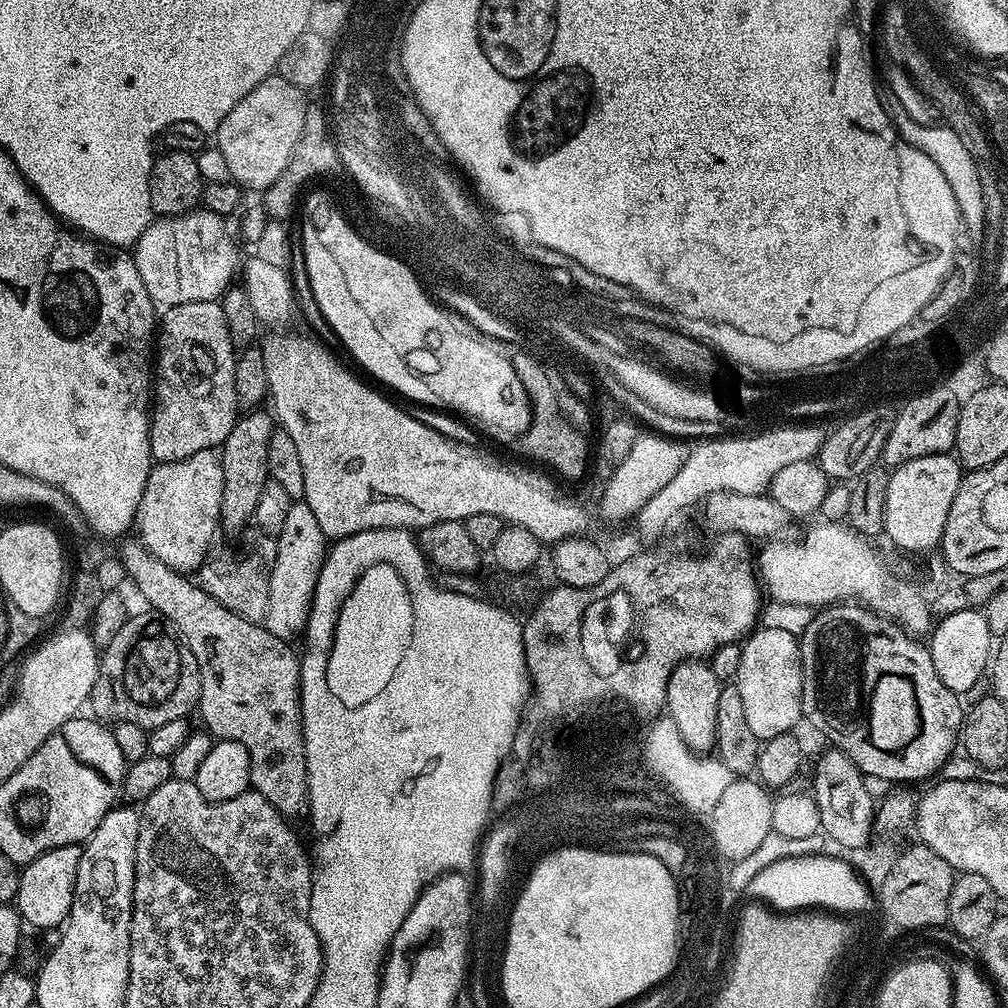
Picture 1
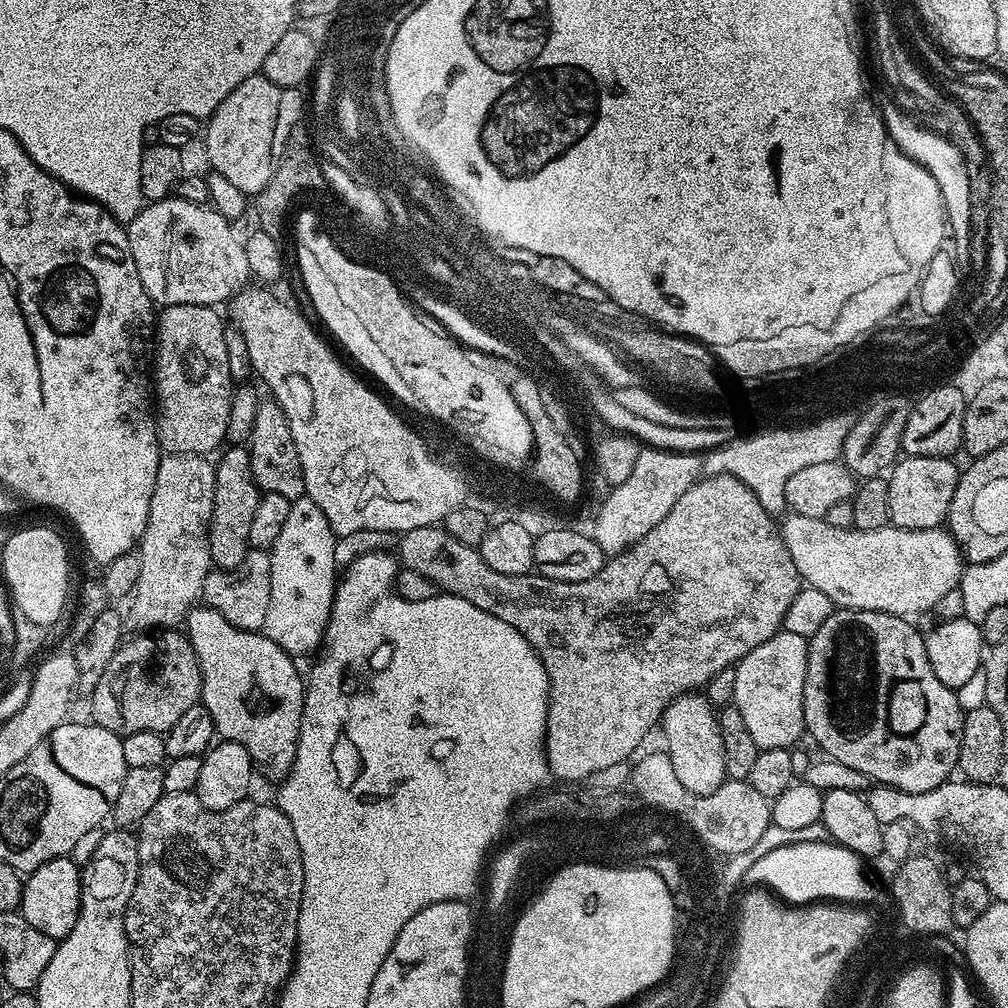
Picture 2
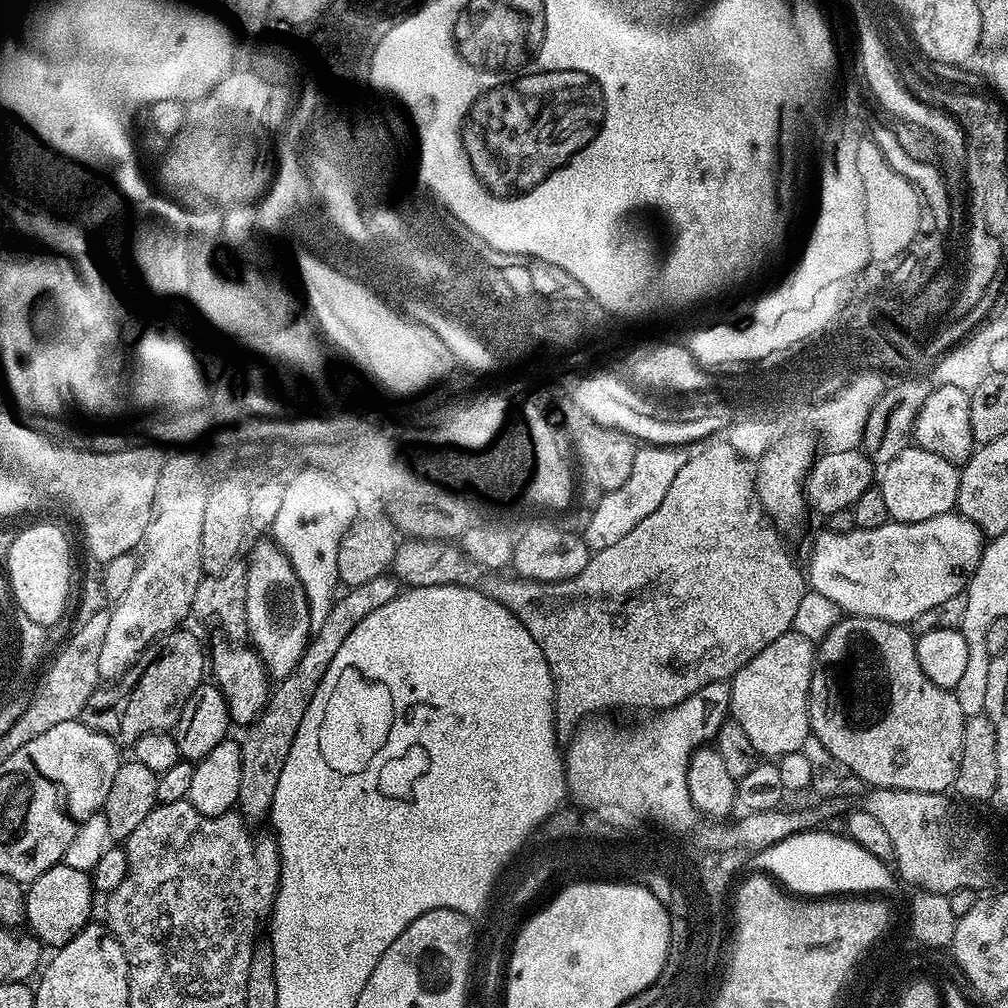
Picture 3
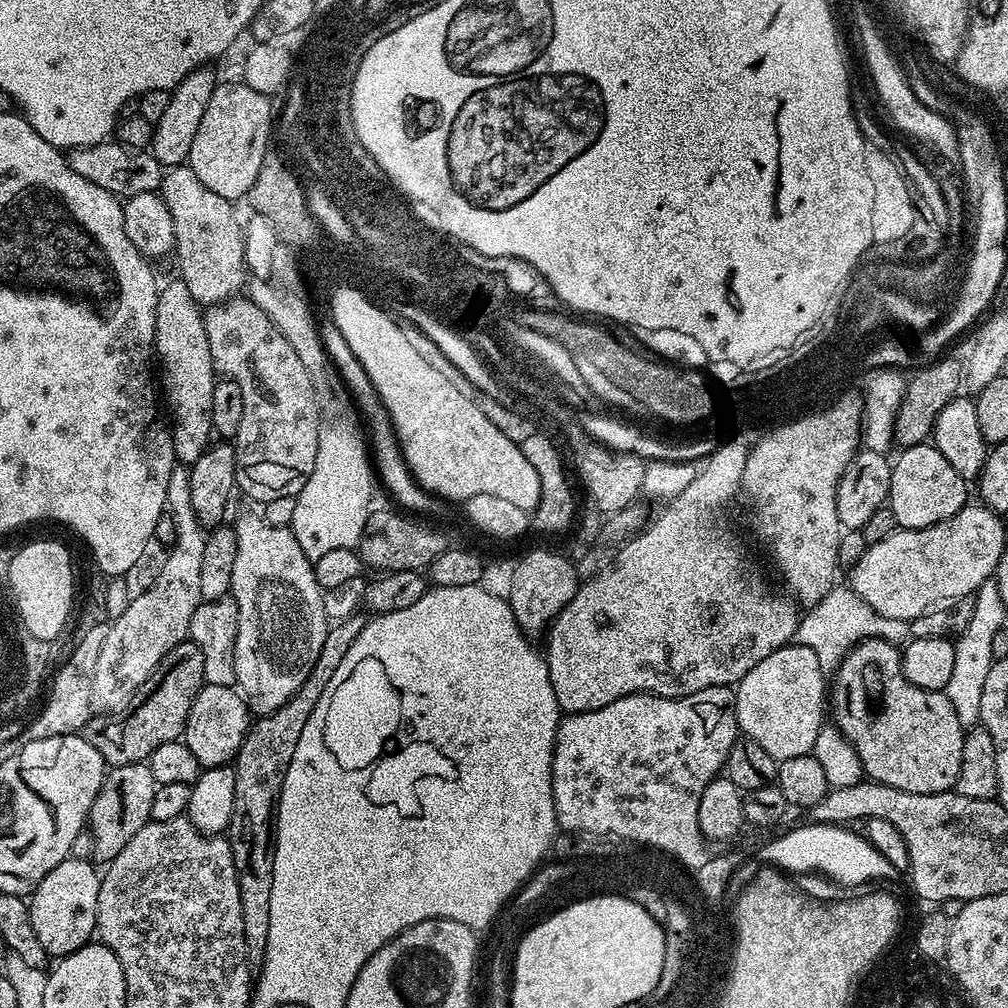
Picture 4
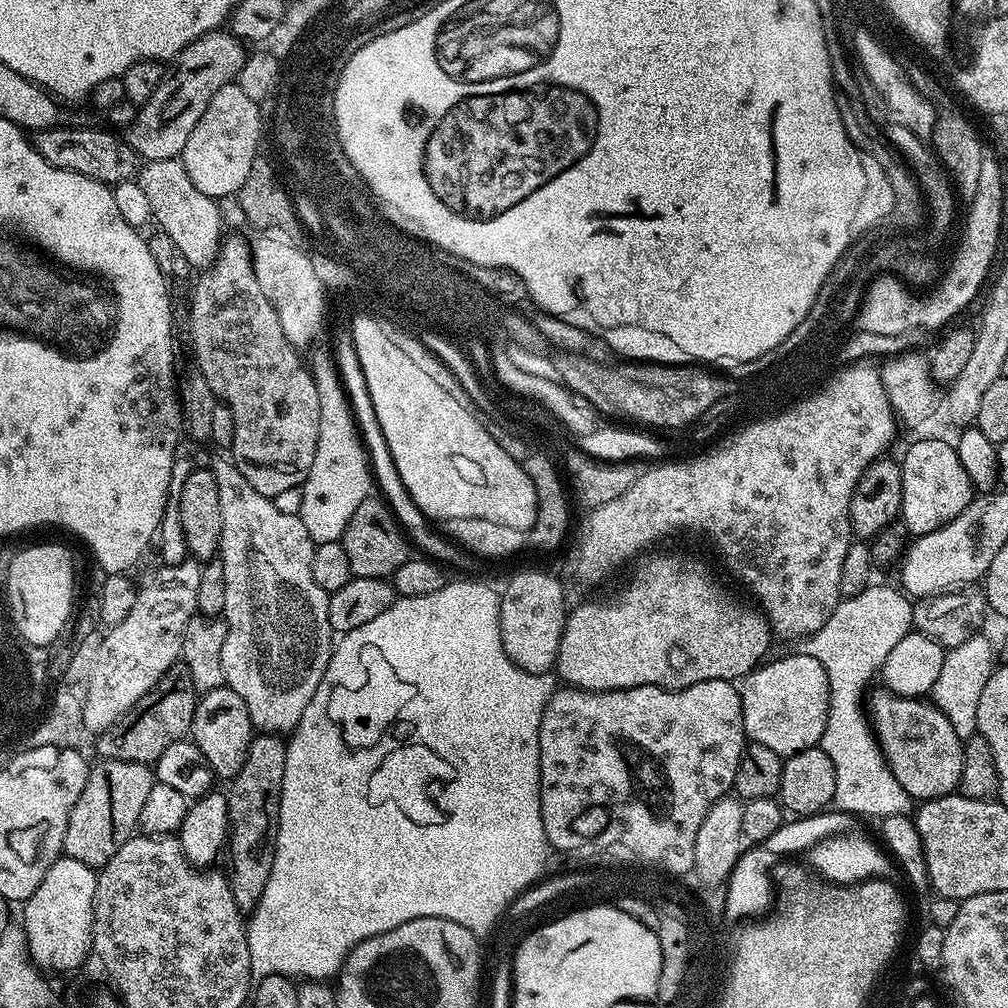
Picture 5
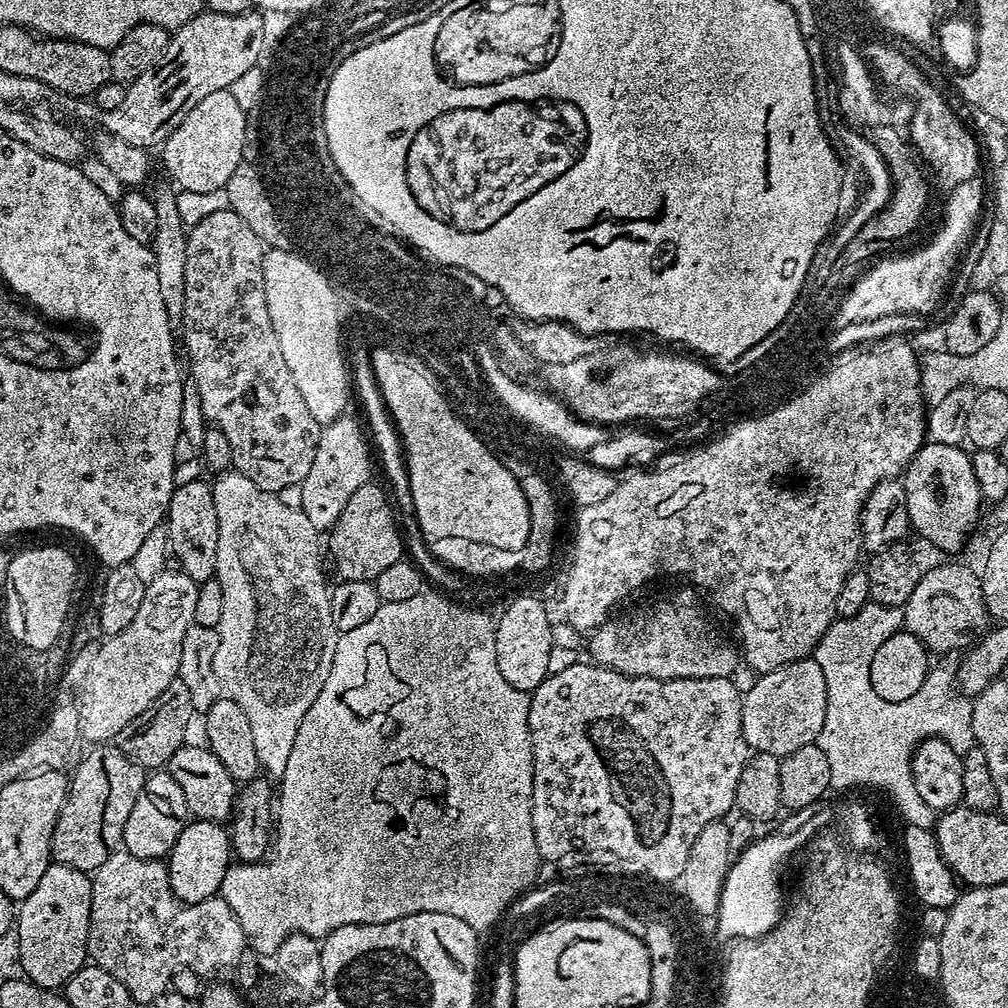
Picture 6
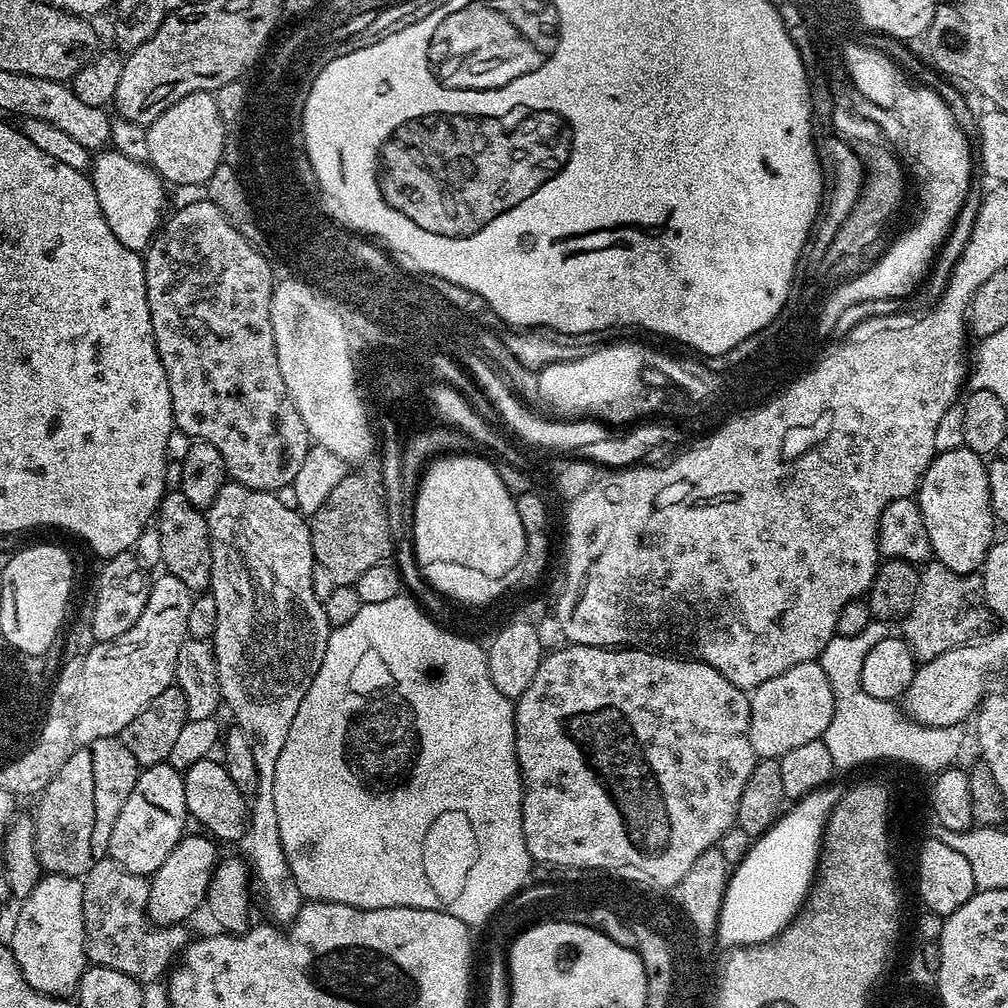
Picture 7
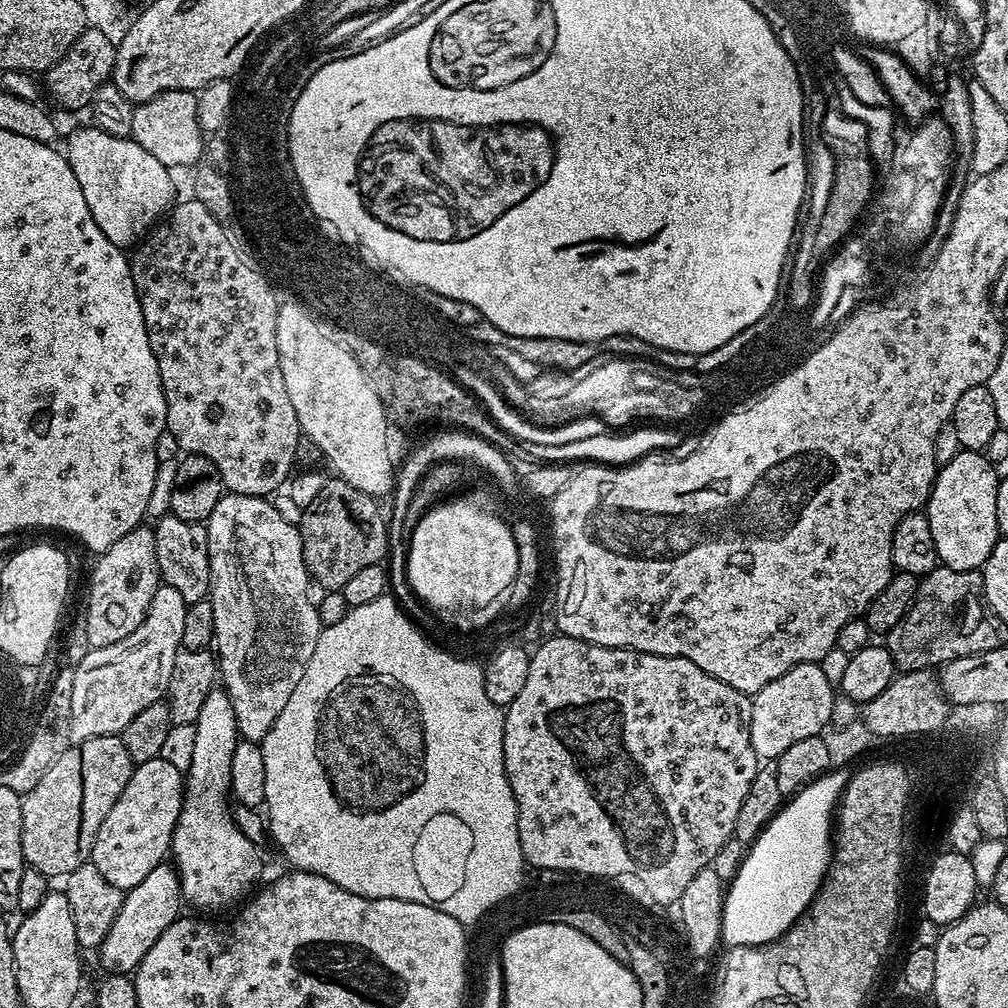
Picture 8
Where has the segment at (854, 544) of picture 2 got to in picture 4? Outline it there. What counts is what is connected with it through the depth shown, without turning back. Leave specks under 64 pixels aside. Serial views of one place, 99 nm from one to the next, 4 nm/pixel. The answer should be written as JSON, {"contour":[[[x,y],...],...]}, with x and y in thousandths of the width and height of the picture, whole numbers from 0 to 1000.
{"contour":[[[961,498],[957,500],[954,506],[950,506],[950,510],[946,510],[942,514],[938,514],[938,518],[931,518],[922,524],[893,524],[885,528],[878,536],[869,537],[862,540],[858,544],[855,554],[851,554],[849,559],[844,561],[840,578],[846,587],[849,587],[865,602],[871,609],[875,609],[881,613],[891,613],[892,615],[900,615],[904,617],[907,613],[911,613],[916,607],[922,606],[930,601],[936,600],[938,597],[947,597],[953,593],[963,592],[973,581],[981,578],[985,574],[990,558],[994,554],[994,546],[998,542],[996,536],[996,520],[991,511],[984,505],[976,503],[972,498]]]}

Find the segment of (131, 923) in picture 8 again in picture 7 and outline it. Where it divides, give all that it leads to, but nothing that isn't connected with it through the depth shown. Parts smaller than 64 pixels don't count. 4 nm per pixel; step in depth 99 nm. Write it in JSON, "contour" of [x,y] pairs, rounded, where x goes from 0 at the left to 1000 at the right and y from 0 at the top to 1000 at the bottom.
{"contour":[[[185,827],[169,843],[169,851],[157,859],[157,863],[149,870],[147,878],[147,912],[152,918],[166,919],[169,917],[182,918],[186,909],[194,905],[194,900],[201,898],[206,891],[206,880],[210,874],[210,866],[213,865],[216,856],[214,849],[213,832],[205,828],[190,829]]]}

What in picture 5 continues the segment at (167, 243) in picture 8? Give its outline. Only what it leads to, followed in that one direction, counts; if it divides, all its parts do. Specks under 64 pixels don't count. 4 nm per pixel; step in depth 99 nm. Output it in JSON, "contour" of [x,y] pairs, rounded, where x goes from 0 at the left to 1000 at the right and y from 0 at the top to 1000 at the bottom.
{"contour":[[[223,233],[214,259],[195,274],[198,275],[190,286],[190,307],[187,310],[187,329],[194,352],[193,364],[204,375],[215,398],[225,401],[228,411],[232,411],[228,455],[240,474],[261,492],[272,493],[288,483],[299,483],[308,470],[308,462],[312,462],[312,446],[315,446],[315,387],[303,358],[298,358],[299,350],[280,331],[280,319],[276,319],[268,296],[256,284],[249,241],[238,234]]]}

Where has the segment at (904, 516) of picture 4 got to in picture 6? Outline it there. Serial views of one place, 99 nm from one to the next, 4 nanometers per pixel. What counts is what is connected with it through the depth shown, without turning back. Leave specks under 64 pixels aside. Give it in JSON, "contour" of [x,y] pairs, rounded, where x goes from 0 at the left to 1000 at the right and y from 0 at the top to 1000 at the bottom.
{"contour":[[[918,439],[895,469],[899,482],[899,506],[903,506],[903,518],[907,528],[937,548],[950,547],[959,538],[960,531],[967,526],[968,519],[972,516],[974,493],[970,486],[970,474],[966,474],[963,451],[959,447],[956,449],[956,446],[952,442]]]}

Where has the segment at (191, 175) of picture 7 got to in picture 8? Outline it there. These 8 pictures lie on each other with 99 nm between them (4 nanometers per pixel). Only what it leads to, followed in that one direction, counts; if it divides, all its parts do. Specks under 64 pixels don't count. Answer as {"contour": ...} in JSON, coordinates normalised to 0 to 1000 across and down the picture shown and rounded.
{"contour":[[[169,89],[149,97],[143,103],[134,104],[132,109],[132,129],[130,138],[135,139],[137,145],[147,149],[149,153],[157,157],[167,168],[177,169],[186,163],[193,164],[194,158],[201,156],[204,151],[204,135],[196,121],[196,101],[194,91],[182,91],[181,89]]]}

